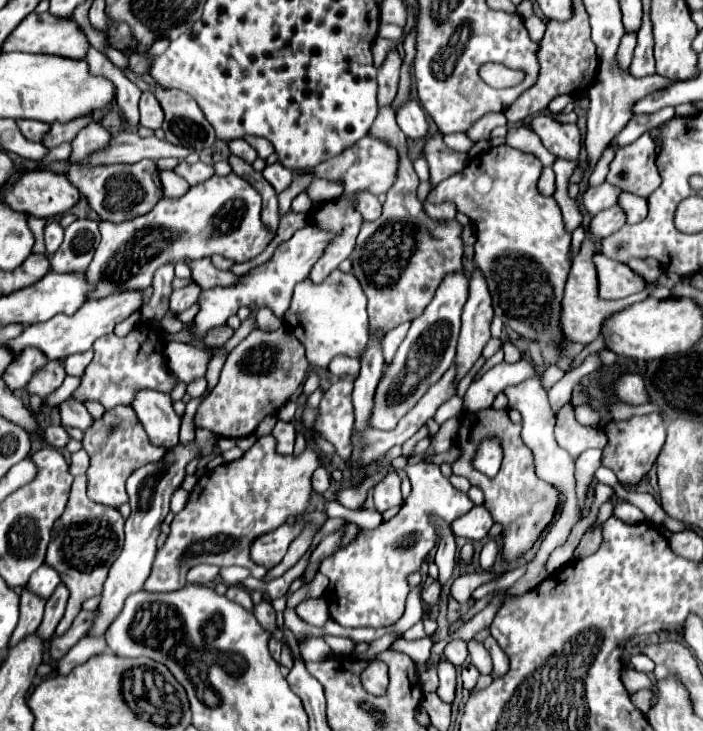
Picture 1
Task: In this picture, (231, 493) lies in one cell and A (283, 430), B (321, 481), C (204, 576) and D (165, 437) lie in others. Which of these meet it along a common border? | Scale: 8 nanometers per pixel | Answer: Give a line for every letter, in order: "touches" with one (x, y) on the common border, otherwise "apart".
A: touches (274, 448)
B: touches (311, 476)
C: touches (200, 564)
D: apart

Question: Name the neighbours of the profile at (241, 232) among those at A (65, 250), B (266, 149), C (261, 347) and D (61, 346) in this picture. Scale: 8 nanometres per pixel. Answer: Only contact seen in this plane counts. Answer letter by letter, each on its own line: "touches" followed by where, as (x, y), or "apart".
A: touches (97, 246)
B: apart
C: apart
D: touches (116, 292)

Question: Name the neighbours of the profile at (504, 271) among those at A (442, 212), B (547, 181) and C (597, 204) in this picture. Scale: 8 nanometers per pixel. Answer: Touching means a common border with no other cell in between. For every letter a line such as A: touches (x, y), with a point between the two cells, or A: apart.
A: touches (443, 201)
B: touches (537, 187)
C: apart

